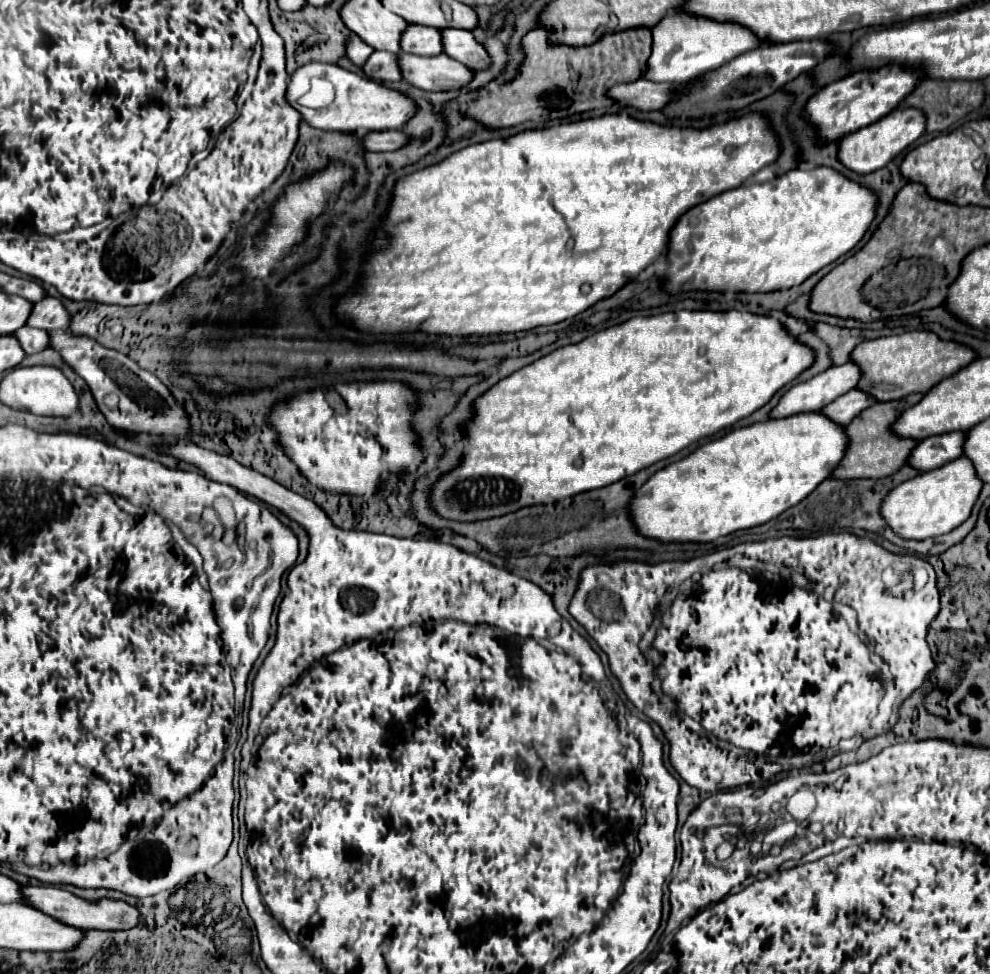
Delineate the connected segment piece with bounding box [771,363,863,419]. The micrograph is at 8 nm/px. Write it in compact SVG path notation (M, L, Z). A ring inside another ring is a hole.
M857 363L829 367L817 377L791 387L781 397L779 405L771 411L771 417L779 419L779 417L803 413L803 411L823 409L825 405L835 401L835 397L841 397L843 393L855 389L859 385L861 375L863 375L863 369Z

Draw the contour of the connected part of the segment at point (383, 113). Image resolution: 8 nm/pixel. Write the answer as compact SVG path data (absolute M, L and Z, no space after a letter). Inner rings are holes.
M309 63L297 69L295 77L289 77L289 87L287 87L287 101L301 113L301 117L315 129L331 129L331 131L387 131L387 129L403 129L411 117L417 113L417 103L411 99L407 93L389 89L381 83L371 81L369 77L357 75L349 69L343 69L339 65L331 63ZM313 77L321 77L333 83L335 87L335 99L331 105L323 109L309 109L299 105L299 97L307 93L307 85L311 83ZM369 87L383 87L383 91L369 91ZM383 93L383 95L377 95Z

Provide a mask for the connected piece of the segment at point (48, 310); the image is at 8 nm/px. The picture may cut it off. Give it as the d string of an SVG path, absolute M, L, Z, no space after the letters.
M47 297L39 303L35 303L35 313L31 313L31 321L27 321L29 327L43 329L43 331L57 331L57 329L71 329L71 313L65 309L61 299Z

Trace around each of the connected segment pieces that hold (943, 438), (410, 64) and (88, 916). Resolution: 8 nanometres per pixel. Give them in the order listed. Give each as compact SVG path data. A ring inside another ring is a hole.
M965 431L927 437L919 441L919 445L915 447L915 453L911 453L911 461L907 463L915 465L915 469L919 471L931 471L935 467L941 467L963 455L965 439L967 439Z
M399 53L399 63L403 65L403 77L413 87L423 91L451 91L469 85L475 71L467 65L441 53L435 57L417 57Z
M25 887L27 893L27 905L33 905L37 909L43 909L43 913L51 913L51 917L59 917L59 921L67 921L67 925L79 925L81 929L101 929L101 931L125 931L139 925L141 913L137 907L129 905L127 901L117 899L99 899L89 901L75 897L69 891L57 889L57 887Z

